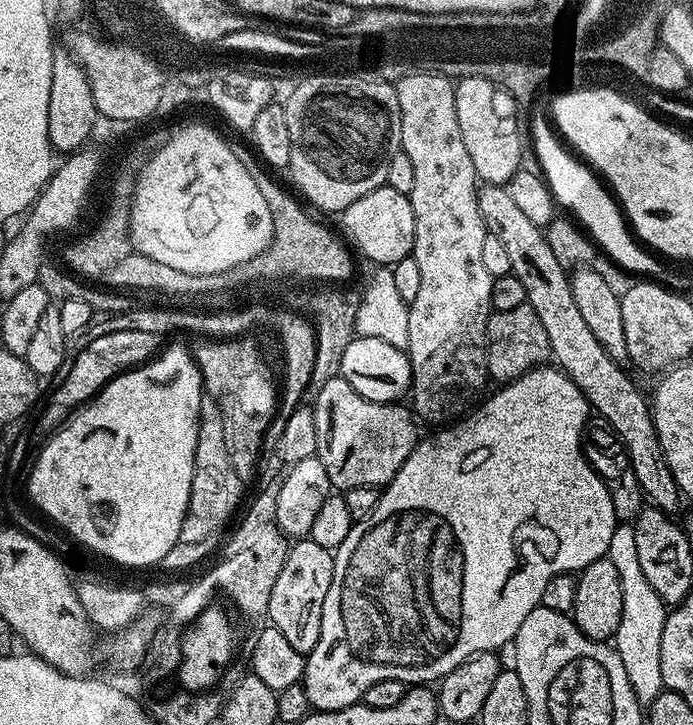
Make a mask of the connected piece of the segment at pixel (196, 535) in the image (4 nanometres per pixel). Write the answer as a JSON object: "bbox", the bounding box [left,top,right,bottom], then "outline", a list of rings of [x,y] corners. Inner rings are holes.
{"bbox":[180,394,245,546],"outline":[[[207,394],[200,397],[198,442],[194,446],[194,478],[190,486],[190,502],[186,518],[182,518],[180,544],[191,546],[211,541],[211,536],[231,518],[244,496],[245,481],[234,470],[226,450],[226,432],[218,406]]]}

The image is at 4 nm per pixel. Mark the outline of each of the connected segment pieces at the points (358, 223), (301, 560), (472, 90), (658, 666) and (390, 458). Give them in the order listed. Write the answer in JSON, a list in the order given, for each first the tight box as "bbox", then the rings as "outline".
[{"bbox":[338,186,414,266],"outline":[[[387,186],[362,194],[358,202],[350,202],[338,220],[344,227],[342,236],[357,253],[361,252],[376,266],[391,266],[402,262],[414,250],[414,206],[412,197]]]},{"bbox":[266,538,334,654],"outline":[[[300,538],[289,547],[286,562],[282,562],[282,571],[274,582],[274,590],[270,590],[270,602],[266,613],[271,627],[282,630],[282,635],[294,646],[294,650],[307,654],[314,650],[318,642],[318,634],[322,630],[322,602],[326,602],[326,590],[330,590],[330,582],[334,578],[334,555],[329,549],[318,546],[310,538]]]},{"bbox":[454,77,526,185],"outline":[[[468,77],[455,81],[456,97],[454,106],[458,106],[458,130],[462,130],[462,142],[466,142],[466,150],[470,154],[470,162],[474,162],[477,177],[484,184],[507,185],[514,173],[521,171],[520,159],[526,152],[526,144],[520,141],[520,124],[516,121],[518,105],[515,98],[504,88],[482,77]]]},{"bbox":[606,523,669,706],"outline":[[[617,523],[614,535],[610,538],[606,558],[614,562],[614,570],[618,570],[618,582],[622,582],[622,622],[618,622],[614,647],[618,658],[622,658],[622,666],[626,666],[626,678],[630,678],[630,686],[636,699],[641,705],[649,706],[660,692],[665,691],[662,682],[662,626],[666,622],[669,609],[662,598],[654,594],[646,574],[642,574],[631,523]]]},{"bbox":[310,375,418,489],"outline":[[[341,375],[331,378],[319,390],[310,407],[314,414],[314,431],[318,434],[315,456],[326,466],[333,489],[389,484],[418,443],[417,421],[403,403],[370,402],[370,398],[362,398]]]}]

